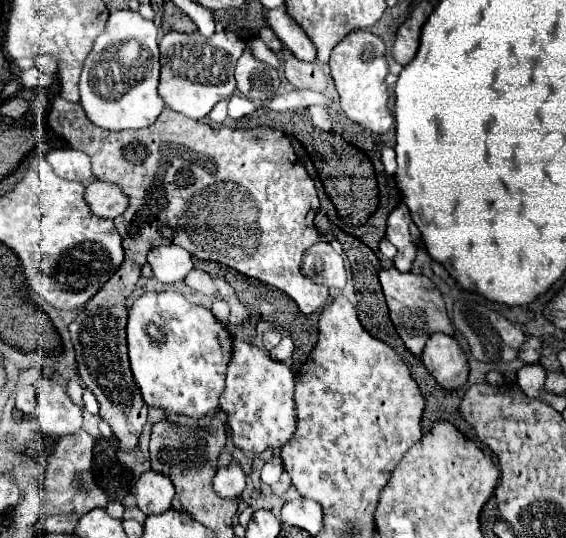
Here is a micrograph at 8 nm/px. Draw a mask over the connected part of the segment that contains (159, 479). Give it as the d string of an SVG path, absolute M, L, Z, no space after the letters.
M145 472L137 480L137 506L139 510L149 516L149 514L159 514L171 508L175 488L167 476L159 472Z

